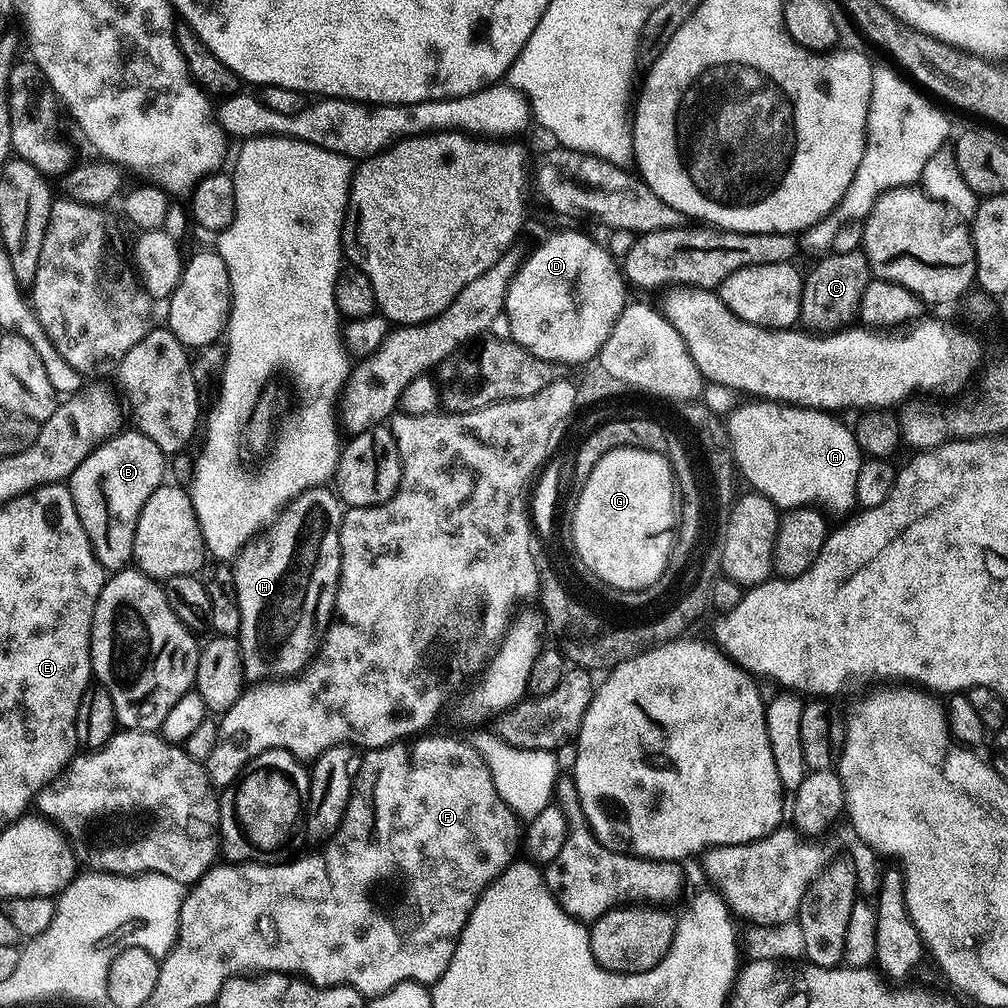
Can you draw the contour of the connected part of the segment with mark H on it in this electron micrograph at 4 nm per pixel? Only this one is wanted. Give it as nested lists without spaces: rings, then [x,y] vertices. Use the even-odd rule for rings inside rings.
[[[321,486],[311,488],[295,497],[284,508],[283,512],[274,520],[263,537],[264,544],[253,542],[245,545],[239,556],[235,557],[232,573],[234,574],[234,586],[238,598],[238,610],[242,614],[240,623],[240,649],[244,659],[244,679],[248,682],[280,682],[285,678],[295,678],[307,669],[314,657],[319,653],[320,641],[329,624],[333,623],[336,610],[336,592],[340,589],[340,527],[344,521],[345,509],[342,501],[331,487]]]

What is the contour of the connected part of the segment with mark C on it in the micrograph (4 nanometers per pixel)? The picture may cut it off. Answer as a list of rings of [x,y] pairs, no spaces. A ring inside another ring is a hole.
[[[863,249],[838,254],[829,253],[821,257],[814,270],[805,277],[801,319],[805,325],[826,324],[831,331],[847,327],[859,313],[862,294],[872,279],[869,260]],[[852,319],[852,320],[851,320]]]

